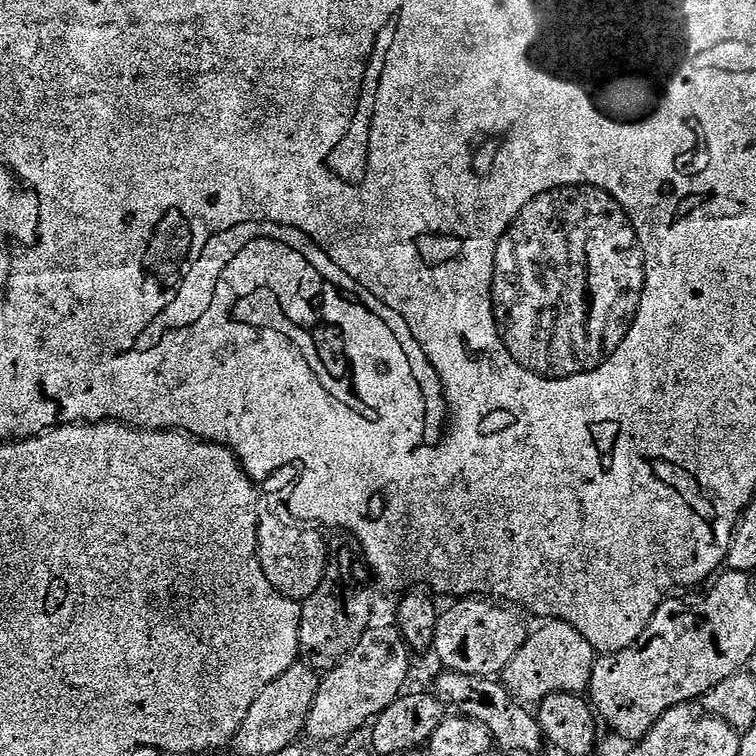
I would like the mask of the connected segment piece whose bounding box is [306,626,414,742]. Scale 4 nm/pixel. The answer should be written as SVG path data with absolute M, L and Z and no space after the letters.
M395 626L369 628L351 654L321 679L314 706L308 715L307 735L312 735L316 742L344 740L364 723L365 727L375 720L405 691L404 683L408 680L412 659L413 653Z

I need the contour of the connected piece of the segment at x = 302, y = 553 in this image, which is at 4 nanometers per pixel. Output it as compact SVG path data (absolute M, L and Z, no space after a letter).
M287 464L282 466L282 470L274 470L274 474L263 481L264 493L260 497L260 506L264 511L258 518L258 558L262 562L262 574L266 574L270 586L274 586L278 594L297 602L308 600L310 594L322 586L328 565L328 540L319 527L299 528L294 521L276 512L268 512L268 508L276 508L280 504L279 498L272 492L284 492L287 488L297 487L300 473L301 469L297 465Z

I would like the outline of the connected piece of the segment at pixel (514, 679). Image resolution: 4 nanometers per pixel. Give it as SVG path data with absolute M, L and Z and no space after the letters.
M560 620L541 623L541 628L531 633L528 641L514 654L510 666L502 673L502 683L517 700L536 706L555 692L587 693L590 674L596 665L598 653L574 630L574 626Z

